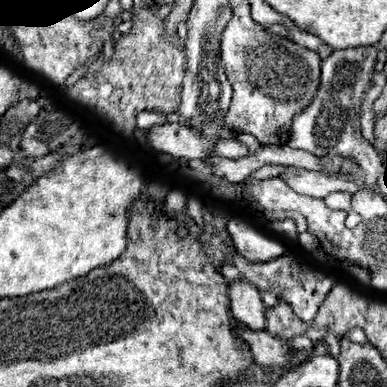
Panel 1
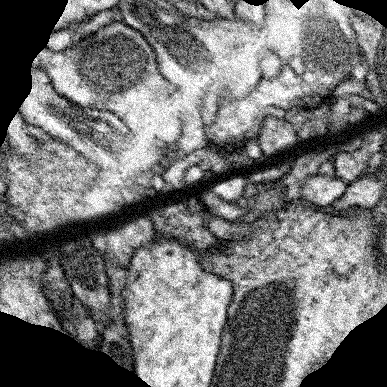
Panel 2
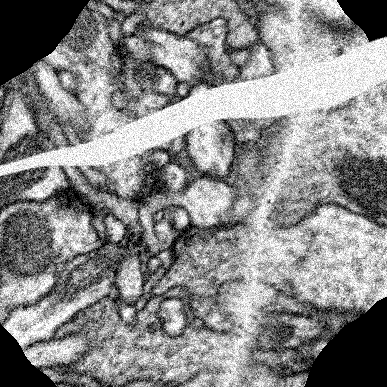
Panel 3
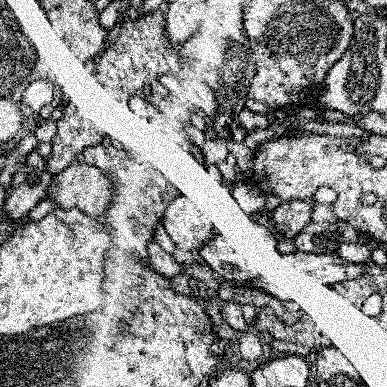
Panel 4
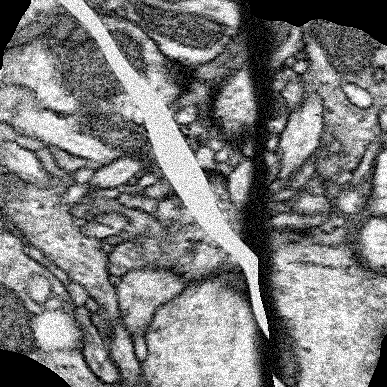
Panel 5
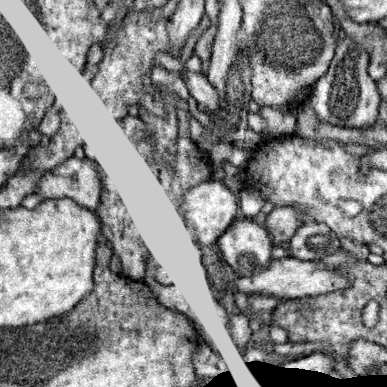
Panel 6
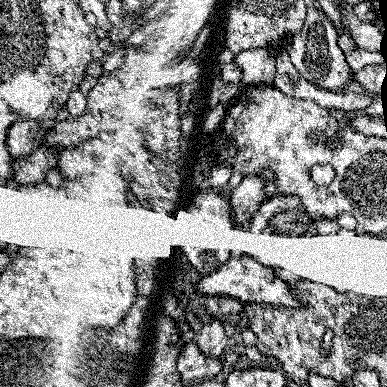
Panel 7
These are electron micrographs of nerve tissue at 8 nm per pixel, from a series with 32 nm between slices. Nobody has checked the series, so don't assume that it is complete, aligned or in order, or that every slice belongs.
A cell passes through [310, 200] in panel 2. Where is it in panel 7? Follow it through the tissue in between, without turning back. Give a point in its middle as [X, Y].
[214, 340]

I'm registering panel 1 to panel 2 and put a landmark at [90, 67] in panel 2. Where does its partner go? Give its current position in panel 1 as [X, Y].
[258, 53]

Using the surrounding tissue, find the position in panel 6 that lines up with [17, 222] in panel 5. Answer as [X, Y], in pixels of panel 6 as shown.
[123, 29]

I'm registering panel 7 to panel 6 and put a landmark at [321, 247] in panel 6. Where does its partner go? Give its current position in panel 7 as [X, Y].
[286, 227]

